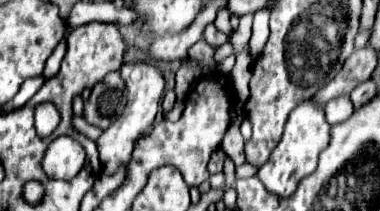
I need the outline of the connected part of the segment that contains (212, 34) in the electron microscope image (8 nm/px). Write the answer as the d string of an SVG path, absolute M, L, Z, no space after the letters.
M208 24L206 30L204 30L204 40L206 40L208 44L212 44L212 46L220 46L220 44L224 44L224 42L228 40L228 36L222 34L220 30L216 30L214 24Z

